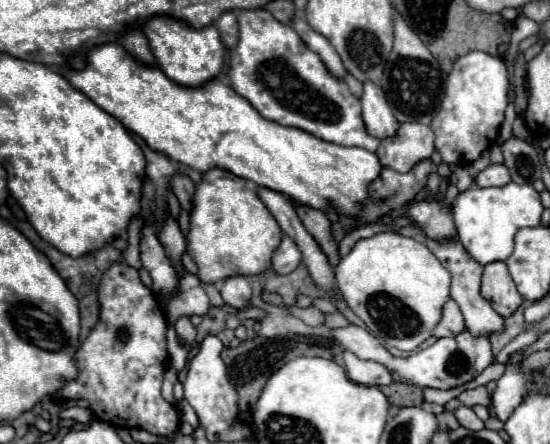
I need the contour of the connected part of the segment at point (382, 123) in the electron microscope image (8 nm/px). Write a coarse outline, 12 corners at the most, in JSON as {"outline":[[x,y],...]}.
{"outline":[[364,81],[362,119],[384,139],[398,129],[380,85]]}

